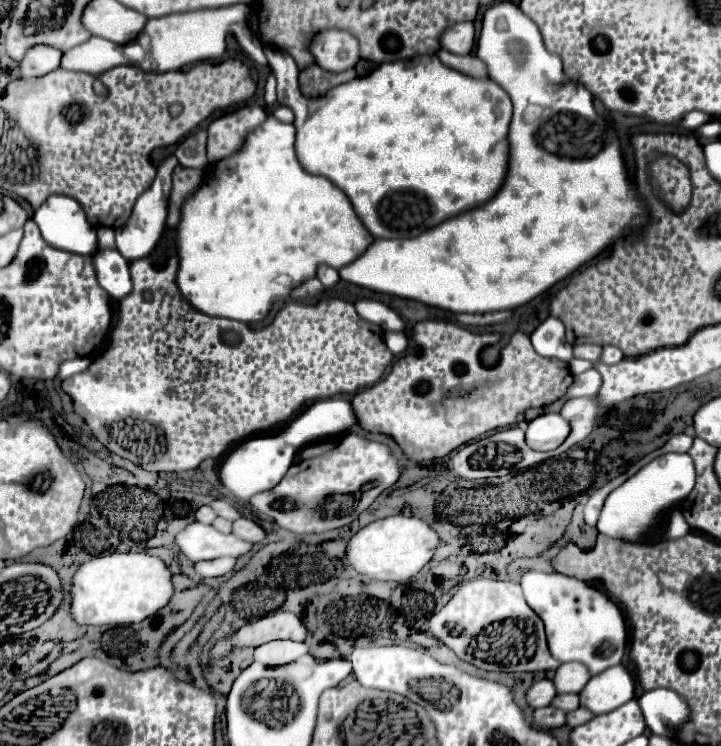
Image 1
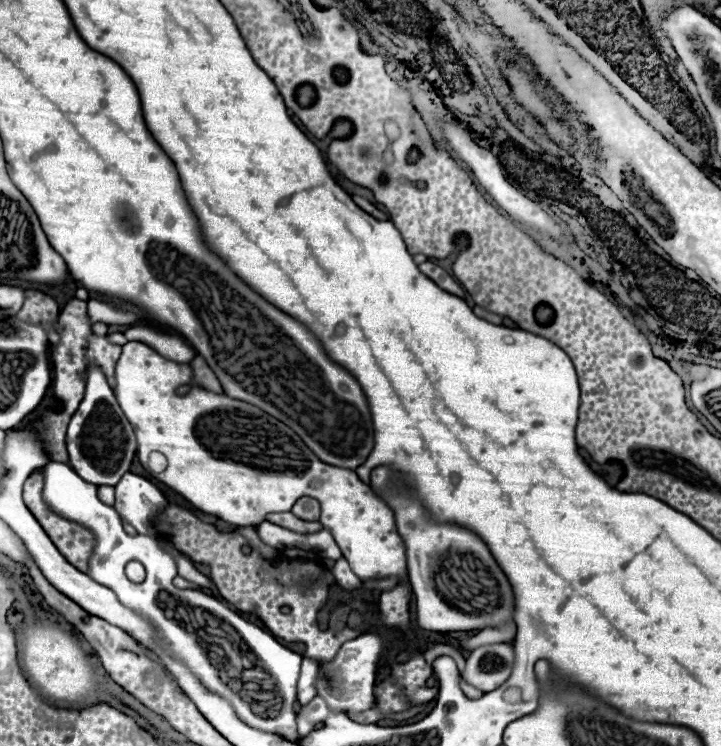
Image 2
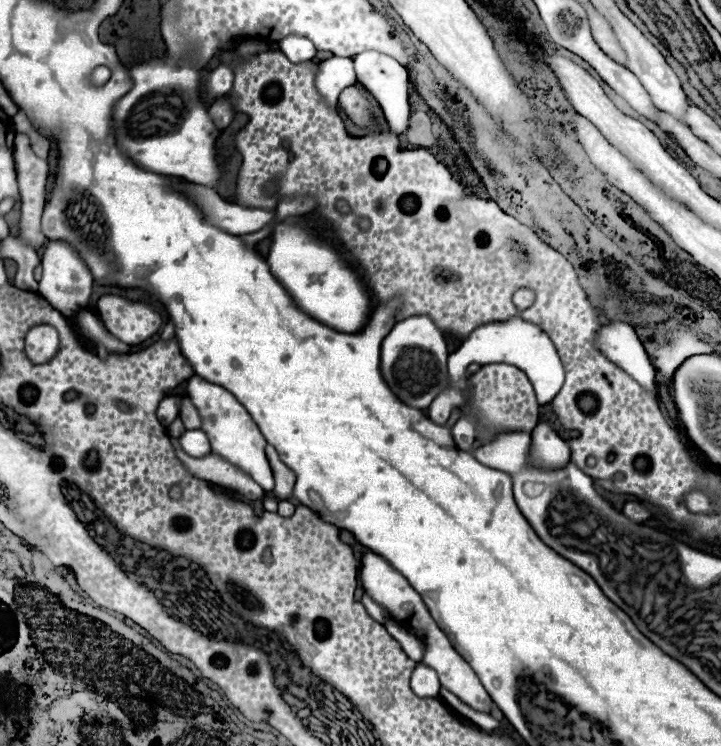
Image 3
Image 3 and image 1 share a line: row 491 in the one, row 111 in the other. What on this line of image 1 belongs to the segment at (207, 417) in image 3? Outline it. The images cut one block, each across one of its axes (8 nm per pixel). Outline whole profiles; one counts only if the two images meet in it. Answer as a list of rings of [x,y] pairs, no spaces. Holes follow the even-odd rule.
[[[266,110],[266,120],[246,136],[242,148],[238,152],[218,160],[218,162],[212,162],[210,172],[204,172],[204,180],[198,186],[198,190],[194,194],[186,196],[186,200],[182,202],[180,222],[176,226],[176,250],[178,250],[178,258],[180,258],[178,274],[176,274],[176,286],[182,292],[182,296],[190,304],[194,304],[194,310],[198,310],[202,314],[208,314],[208,316],[240,320],[240,322],[246,322],[246,324],[262,322],[276,302],[286,300],[294,288],[298,288],[306,280],[314,278],[318,266],[326,264],[326,266],[332,266],[332,268],[340,270],[340,268],[348,266],[350,262],[354,262],[372,244],[374,238],[364,228],[364,224],[358,220],[358,216],[356,216],[350,200],[346,198],[346,194],[338,186],[334,186],[328,178],[312,176],[312,174],[302,170],[302,166],[296,158],[296,152],[294,152],[294,134],[296,134],[296,130],[294,130],[292,124],[284,124],[284,122],[276,120],[272,116],[272,112]]]

